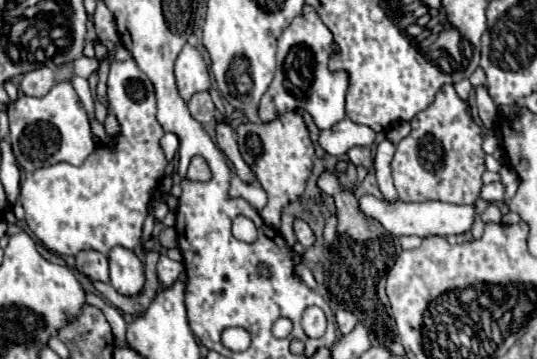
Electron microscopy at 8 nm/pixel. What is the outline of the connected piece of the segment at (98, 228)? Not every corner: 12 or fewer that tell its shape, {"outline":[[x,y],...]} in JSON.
{"outline":[[111,63],[123,131],[20,186],[57,255],[139,247],[167,161],[153,85]]}

